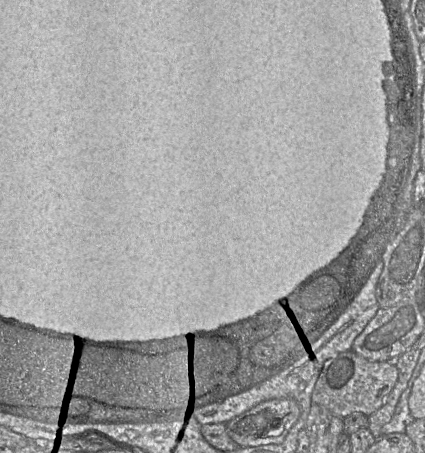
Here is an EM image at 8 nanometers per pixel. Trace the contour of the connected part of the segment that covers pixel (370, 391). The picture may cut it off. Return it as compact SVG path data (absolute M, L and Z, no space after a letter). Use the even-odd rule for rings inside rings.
M352 350L340 353L321 369L315 382L311 400L332 414L346 418L353 413L370 416L378 411L399 378L394 362L369 361Z

